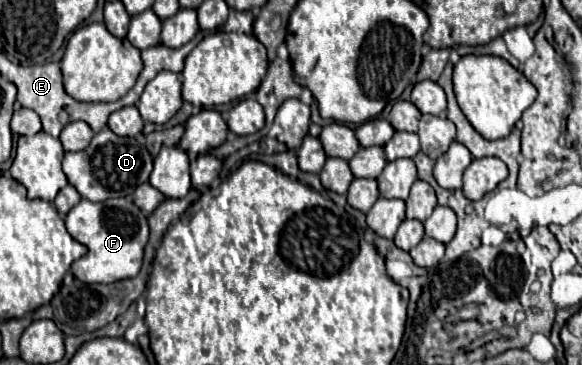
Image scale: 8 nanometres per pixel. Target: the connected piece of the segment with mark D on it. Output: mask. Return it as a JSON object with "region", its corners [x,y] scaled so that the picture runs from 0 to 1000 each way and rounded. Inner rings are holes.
{"region":[[[182,348],[162,370],[144,414],[113,419],[107,463],[117,485],[117,501],[127,507],[144,545],[182,551],[196,540],[223,540],[237,507],[251,501],[261,463],[261,425],[234,381],[203,375]]]}

